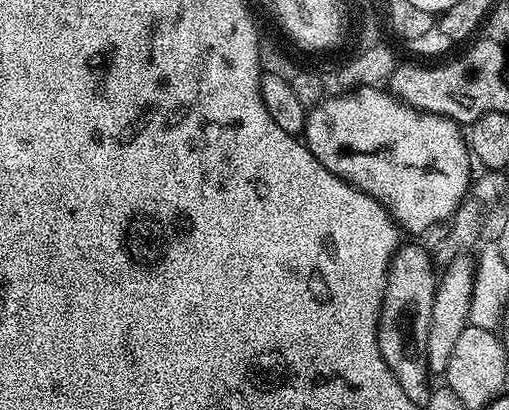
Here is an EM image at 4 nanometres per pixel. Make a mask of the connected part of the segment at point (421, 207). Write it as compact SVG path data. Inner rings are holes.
M380 86L358 87L348 93L330 95L323 98L317 106L308 108L305 116L303 142L309 148L309 152L323 166L331 169L331 173L335 173L352 187L357 187L363 193L378 199L389 210L390 215L393 216L393 222L405 233L410 231L411 234L417 235L420 231L431 230L436 223L443 222L442 224L444 224L446 221L452 220L471 191L471 174L469 175L471 152L467 146L467 139L463 134L462 128L454 123L452 119L442 115L429 115L426 111L416 111L414 107L409 107L402 103L401 100L396 99L395 96L389 94L388 90L382 89Z

